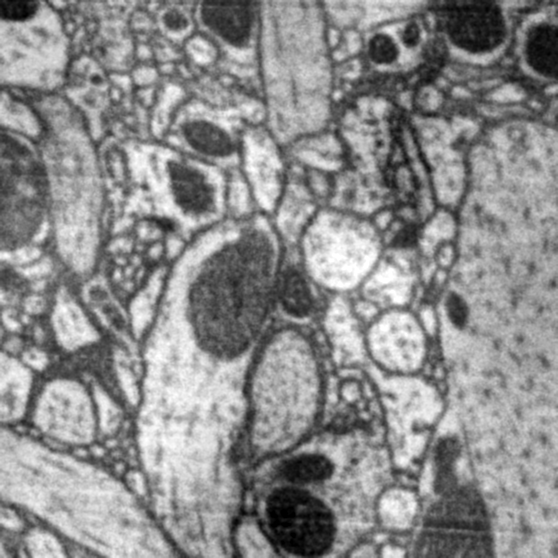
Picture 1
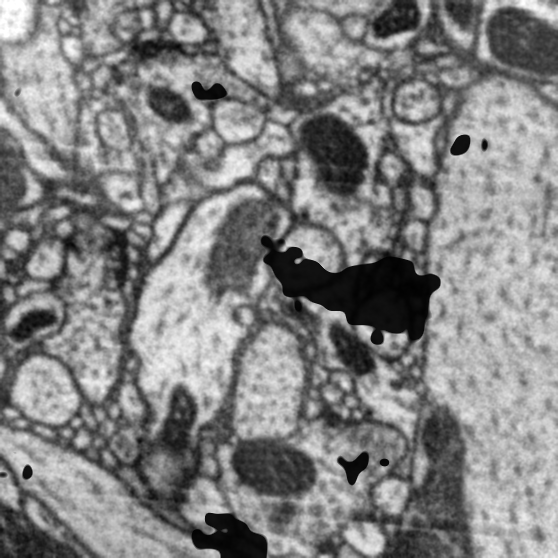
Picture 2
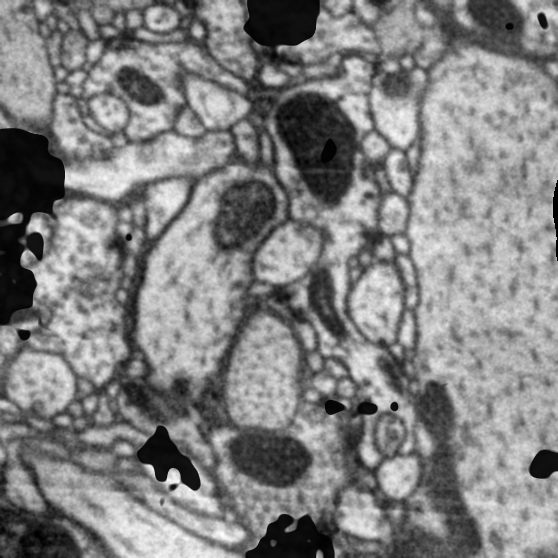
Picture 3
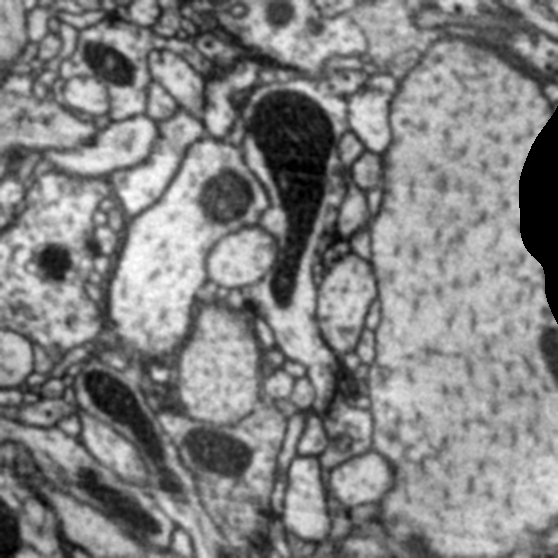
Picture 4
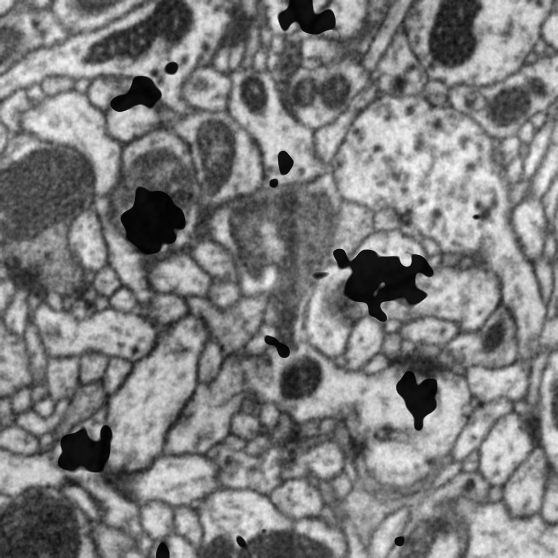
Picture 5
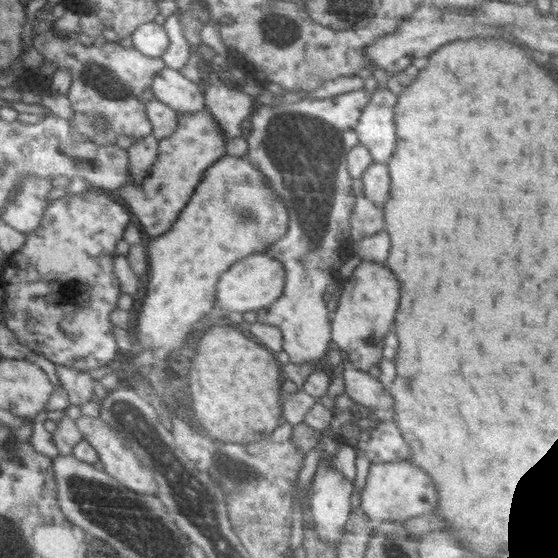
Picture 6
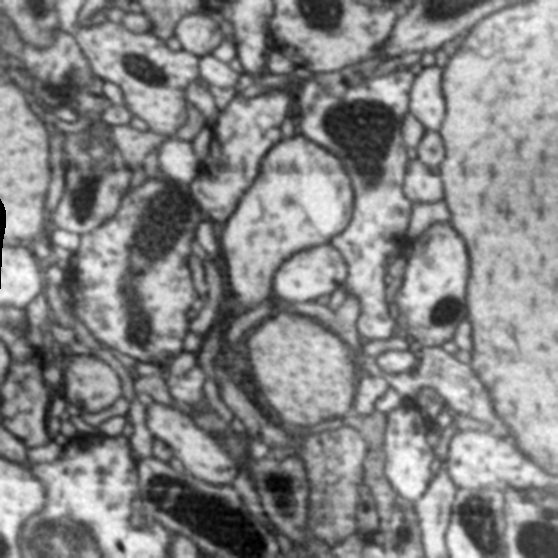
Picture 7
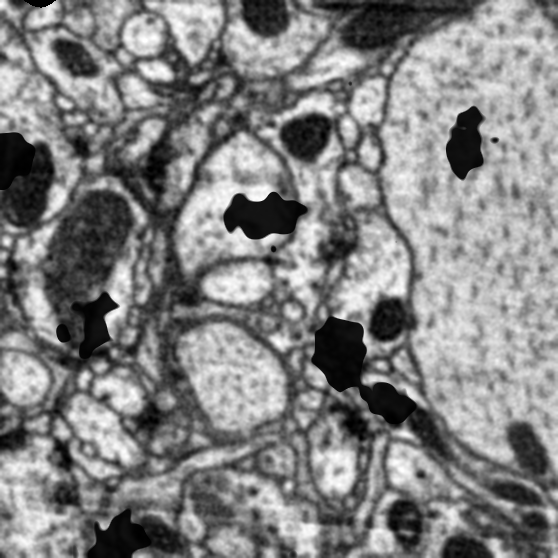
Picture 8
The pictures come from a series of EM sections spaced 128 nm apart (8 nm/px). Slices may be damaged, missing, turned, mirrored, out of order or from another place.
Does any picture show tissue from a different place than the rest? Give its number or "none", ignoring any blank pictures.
5

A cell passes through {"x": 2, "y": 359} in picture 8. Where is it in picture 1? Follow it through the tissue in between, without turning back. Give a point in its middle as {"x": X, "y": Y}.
{"x": 65, "y": 409}

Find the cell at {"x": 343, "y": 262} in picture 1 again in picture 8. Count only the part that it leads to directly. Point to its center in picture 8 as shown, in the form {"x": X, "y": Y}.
{"x": 237, "y": 282}

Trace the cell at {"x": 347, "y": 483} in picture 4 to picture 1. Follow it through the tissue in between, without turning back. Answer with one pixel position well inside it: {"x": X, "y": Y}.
{"x": 399, "y": 506}

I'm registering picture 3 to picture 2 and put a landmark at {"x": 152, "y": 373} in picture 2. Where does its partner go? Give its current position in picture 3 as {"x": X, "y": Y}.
{"x": 144, "y": 367}

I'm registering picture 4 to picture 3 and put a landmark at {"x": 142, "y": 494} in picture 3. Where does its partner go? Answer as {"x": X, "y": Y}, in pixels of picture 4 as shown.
{"x": 88, "y": 480}

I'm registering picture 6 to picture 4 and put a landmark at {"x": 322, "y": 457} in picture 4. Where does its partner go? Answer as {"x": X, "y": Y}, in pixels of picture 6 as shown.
{"x": 344, "y": 476}

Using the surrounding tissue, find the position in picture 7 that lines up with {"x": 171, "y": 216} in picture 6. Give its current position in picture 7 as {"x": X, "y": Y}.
{"x": 231, "y": 209}

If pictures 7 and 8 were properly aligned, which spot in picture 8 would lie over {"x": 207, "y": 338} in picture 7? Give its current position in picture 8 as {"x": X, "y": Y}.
{"x": 142, "y": 344}

